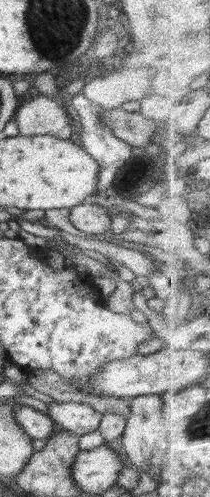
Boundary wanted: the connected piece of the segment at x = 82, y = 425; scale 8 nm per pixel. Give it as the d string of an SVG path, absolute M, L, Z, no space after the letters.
M54 401L48 406L48 414L59 429L69 430L76 436L90 434L99 428L101 414L89 404Z

